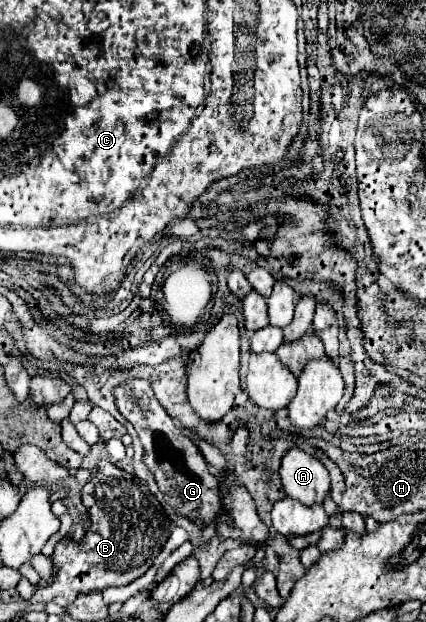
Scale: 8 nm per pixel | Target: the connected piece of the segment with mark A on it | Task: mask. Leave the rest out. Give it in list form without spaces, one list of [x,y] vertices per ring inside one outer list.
[[[299,448],[289,450],[281,462],[281,480],[285,494],[299,500],[305,506],[323,504],[331,492],[327,468],[311,454]]]

